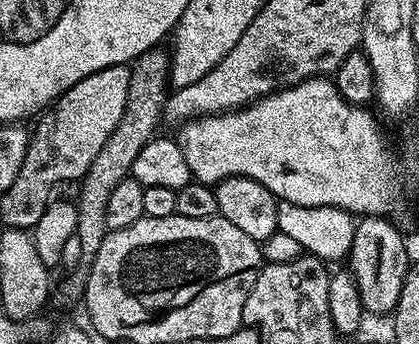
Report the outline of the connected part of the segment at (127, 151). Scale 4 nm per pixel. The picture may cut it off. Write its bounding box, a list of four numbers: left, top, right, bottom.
[76,49,172,265]

